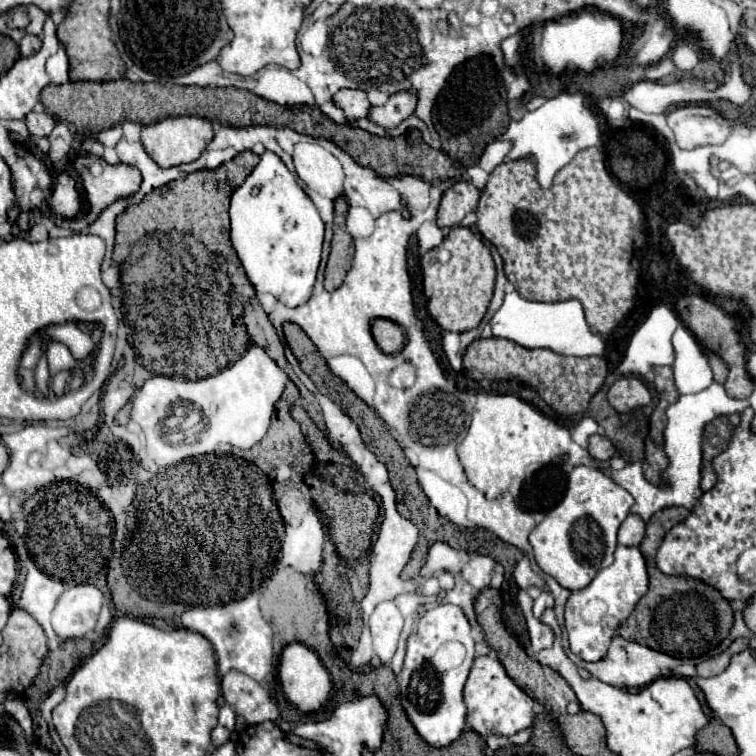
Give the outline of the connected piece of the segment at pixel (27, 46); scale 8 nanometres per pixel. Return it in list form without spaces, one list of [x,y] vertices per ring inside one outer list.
[[[25,35],[19,43],[19,49],[21,49],[21,57],[29,57],[41,49],[41,39],[37,35]]]

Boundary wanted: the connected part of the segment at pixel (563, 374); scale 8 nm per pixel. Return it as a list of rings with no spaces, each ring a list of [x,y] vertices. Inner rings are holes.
[[[475,339],[465,355],[463,355],[465,369],[473,375],[473,379],[509,379],[517,377],[529,387],[537,389],[541,399],[561,415],[575,415],[583,413],[591,401],[591,397],[601,389],[607,377],[607,363],[603,357],[565,357],[557,355],[549,349],[525,349],[509,339]],[[599,379],[599,383],[597,383]]]

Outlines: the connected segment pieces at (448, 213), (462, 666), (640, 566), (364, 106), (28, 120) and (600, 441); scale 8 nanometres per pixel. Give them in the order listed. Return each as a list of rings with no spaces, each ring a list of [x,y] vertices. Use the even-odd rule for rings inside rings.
[[[459,181],[453,187],[449,187],[441,197],[437,225],[439,227],[459,225],[467,213],[475,211],[479,195],[481,195],[479,189],[473,187],[473,183],[469,181]]]
[[[441,603],[419,617],[417,629],[407,639],[407,655],[401,671],[401,705],[413,727],[431,747],[453,743],[465,729],[463,685],[475,659],[471,625],[461,607]]]
[[[629,513],[619,529],[619,543],[627,547],[617,545],[615,563],[607,569],[601,569],[585,589],[571,593],[565,605],[565,627],[567,627],[571,651],[585,661],[599,661],[605,655],[609,641],[615,637],[615,629],[631,615],[637,601],[649,589],[647,565],[637,547],[643,535],[645,535],[645,521],[639,515]]]
[[[341,89],[333,97],[333,101],[345,111],[349,121],[357,121],[361,117],[367,117],[369,109],[371,109],[367,93],[361,91],[361,89]]]
[[[31,111],[25,117],[25,125],[33,137],[47,137],[55,127],[55,117],[45,111]]]
[[[591,435],[587,451],[591,457],[601,459],[601,461],[609,461],[615,455],[615,447],[605,435]]]

